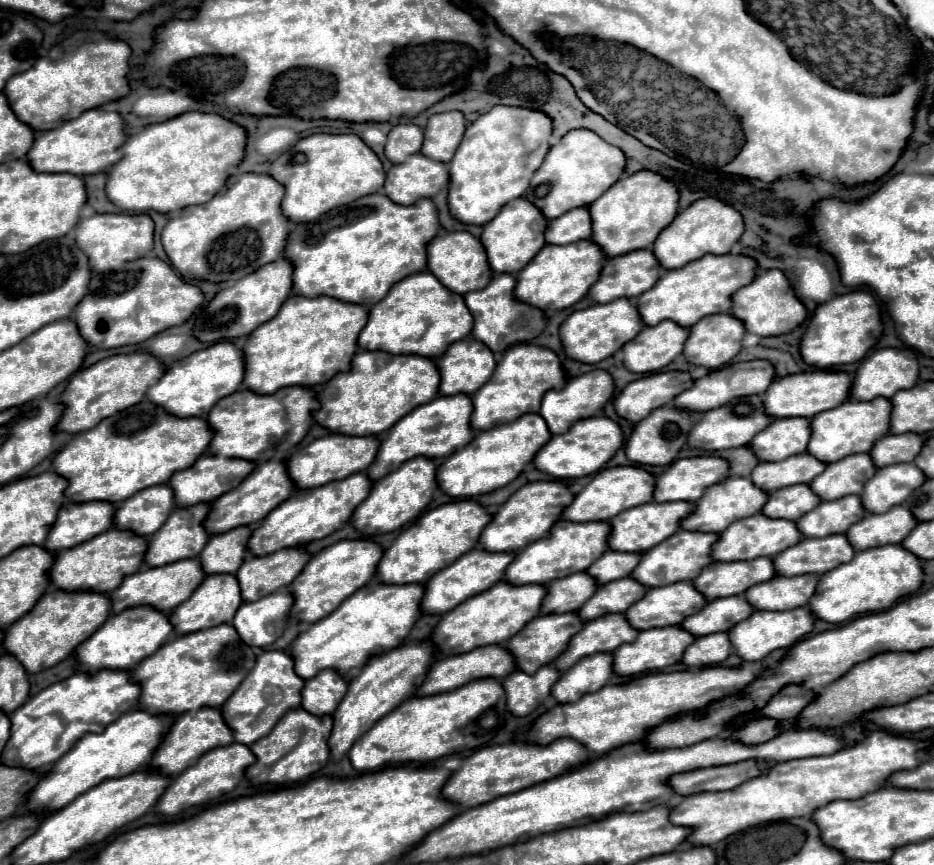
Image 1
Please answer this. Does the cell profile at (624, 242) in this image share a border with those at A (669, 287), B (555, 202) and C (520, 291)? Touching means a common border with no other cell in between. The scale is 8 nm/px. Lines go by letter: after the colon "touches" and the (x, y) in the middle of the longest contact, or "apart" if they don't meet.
A: apart
B: touches (606, 189)
C: touches (598, 246)

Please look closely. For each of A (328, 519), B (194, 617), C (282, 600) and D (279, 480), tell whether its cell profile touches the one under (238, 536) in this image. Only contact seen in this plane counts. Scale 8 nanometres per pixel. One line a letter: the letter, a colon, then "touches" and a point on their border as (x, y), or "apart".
A: touches (247, 540)
B: touches (221, 573)
C: apart
D: touches (231, 529)

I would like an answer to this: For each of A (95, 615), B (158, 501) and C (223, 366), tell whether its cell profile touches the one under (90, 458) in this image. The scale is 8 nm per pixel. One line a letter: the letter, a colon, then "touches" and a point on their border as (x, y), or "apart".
A: apart
B: touches (140, 490)
C: touches (168, 412)

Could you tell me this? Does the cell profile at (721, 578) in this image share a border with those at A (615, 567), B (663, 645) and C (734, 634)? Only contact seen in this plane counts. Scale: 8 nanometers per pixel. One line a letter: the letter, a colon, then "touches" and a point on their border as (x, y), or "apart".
A: apart
B: apart
C: apart

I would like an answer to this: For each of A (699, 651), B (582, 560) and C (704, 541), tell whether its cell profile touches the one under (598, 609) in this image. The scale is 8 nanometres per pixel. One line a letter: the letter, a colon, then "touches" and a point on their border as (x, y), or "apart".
A: apart
B: apart
C: touches (638, 583)

